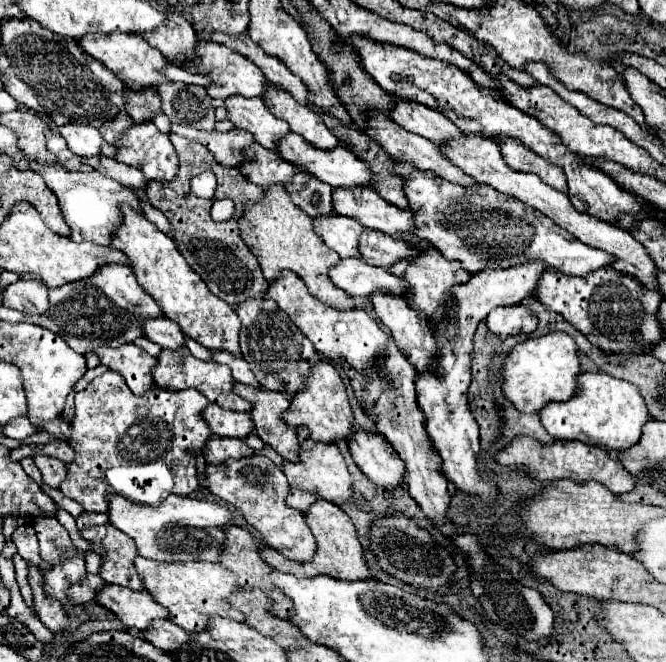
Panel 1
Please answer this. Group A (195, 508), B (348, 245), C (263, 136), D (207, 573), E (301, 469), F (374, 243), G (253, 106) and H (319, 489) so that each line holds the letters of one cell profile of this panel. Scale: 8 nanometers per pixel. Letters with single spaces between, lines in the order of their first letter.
A
B
C G
D
E H
F

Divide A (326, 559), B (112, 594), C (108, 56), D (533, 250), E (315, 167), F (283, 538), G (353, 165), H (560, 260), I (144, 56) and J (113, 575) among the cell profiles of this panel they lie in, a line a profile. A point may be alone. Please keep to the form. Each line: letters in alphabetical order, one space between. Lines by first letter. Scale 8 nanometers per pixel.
A
B
C I
D H
E G
F
J

